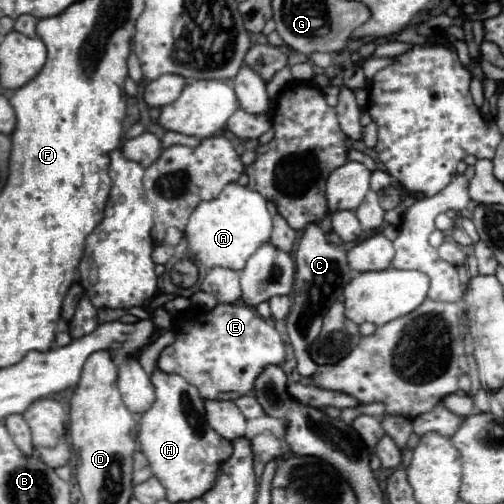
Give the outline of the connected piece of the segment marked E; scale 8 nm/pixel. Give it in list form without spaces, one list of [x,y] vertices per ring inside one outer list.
[[[218,303],[210,311],[194,311],[190,323],[184,329],[176,329],[174,343],[162,349],[156,365],[164,373],[182,375],[190,385],[198,389],[202,399],[238,399],[254,391],[254,381],[268,365],[280,365],[282,361],[284,361],[282,335],[268,321],[264,321],[248,305]]]

